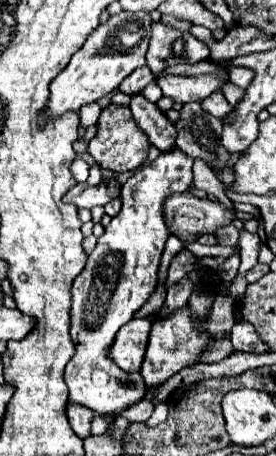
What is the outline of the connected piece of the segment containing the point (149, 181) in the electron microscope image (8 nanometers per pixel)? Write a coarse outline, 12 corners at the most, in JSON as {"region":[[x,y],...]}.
{"region":[[180,149],[122,185],[122,211],[72,285],[70,403],[106,415],[146,395],[108,351],[158,285]]}

